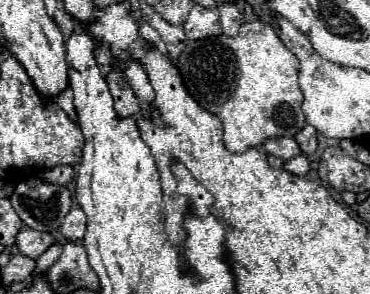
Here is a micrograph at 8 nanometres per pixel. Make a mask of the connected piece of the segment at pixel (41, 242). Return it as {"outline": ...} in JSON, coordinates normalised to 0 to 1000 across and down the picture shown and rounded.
{"outline":[[[57,776],[46,796],[46,844],[57,864],[78,871],[78,878],[105,878],[138,830],[143,830],[143,803],[132,789],[105,789],[89,776]]]}

